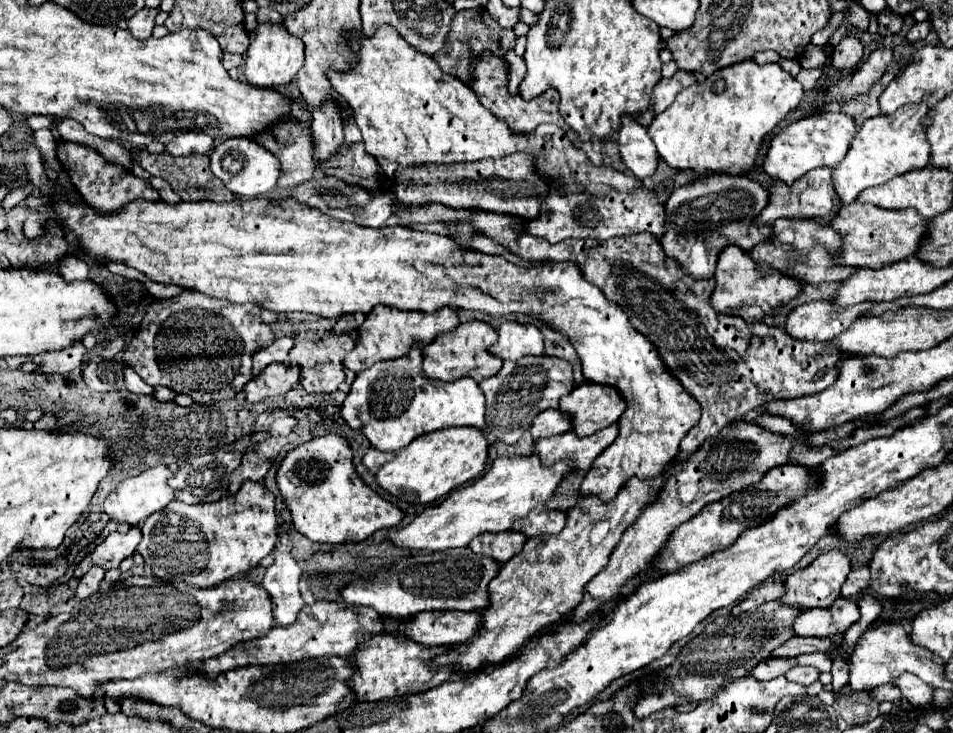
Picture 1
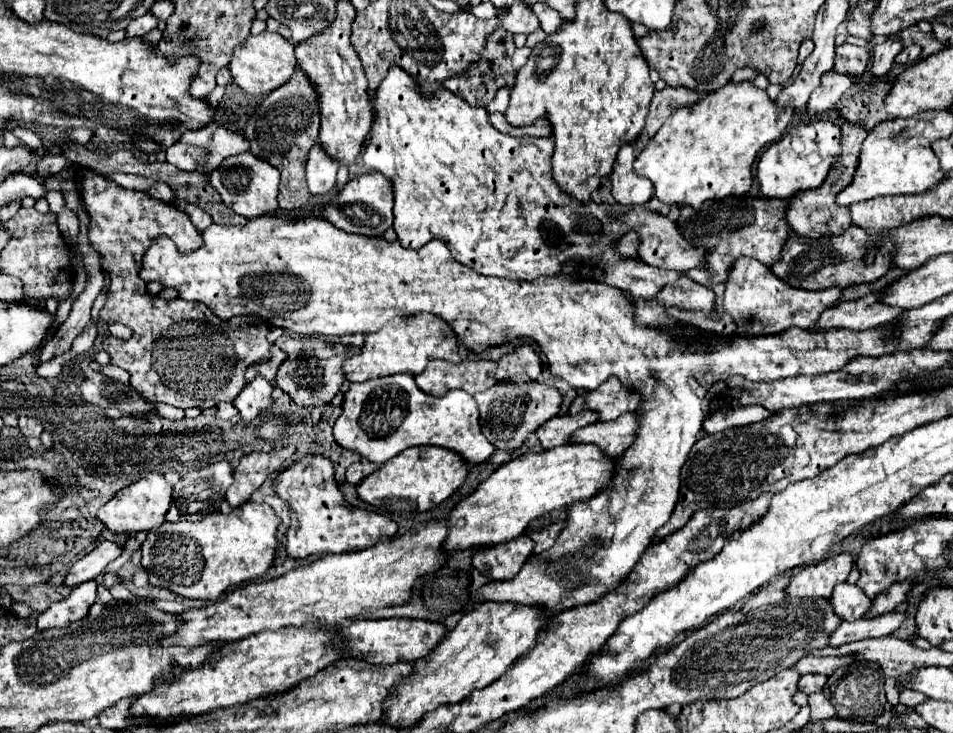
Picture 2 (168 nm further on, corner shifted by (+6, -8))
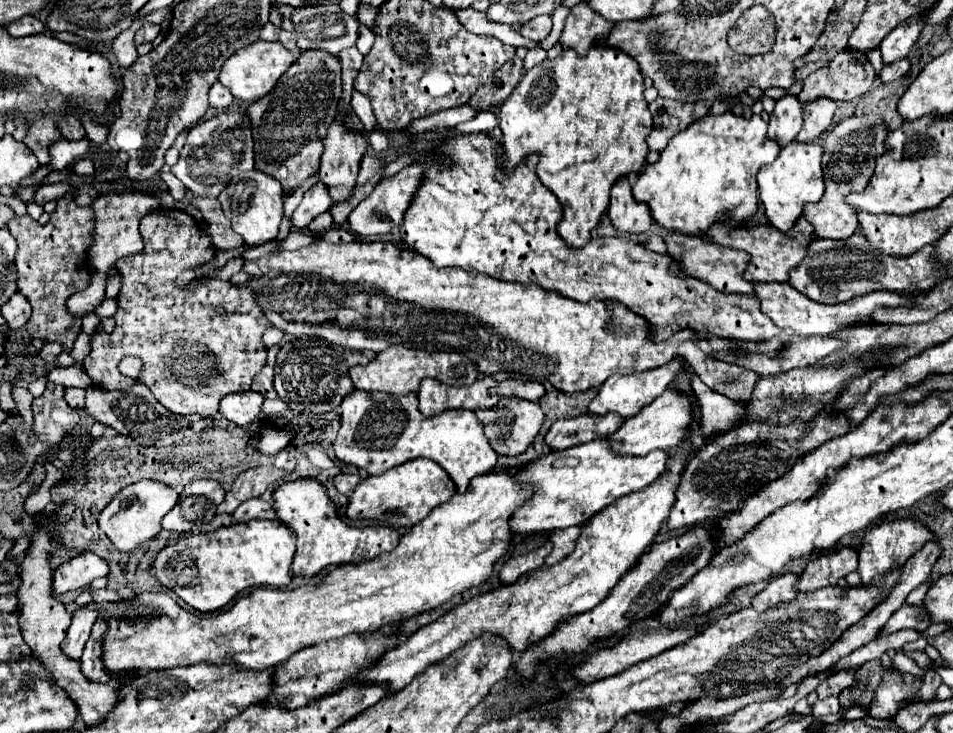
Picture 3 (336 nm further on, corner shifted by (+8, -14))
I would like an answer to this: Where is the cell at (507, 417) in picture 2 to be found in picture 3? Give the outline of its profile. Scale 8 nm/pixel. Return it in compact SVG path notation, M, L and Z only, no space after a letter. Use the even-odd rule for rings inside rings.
M502 397L496 407L476 409L474 413L480 419L480 423L484 425L484 435L488 439L488 443L492 445L492 449L498 455L508 455L508 457L524 453L526 447L538 435L542 423L546 421L546 415L538 401L528 401L528 399L520 399L520 397Z

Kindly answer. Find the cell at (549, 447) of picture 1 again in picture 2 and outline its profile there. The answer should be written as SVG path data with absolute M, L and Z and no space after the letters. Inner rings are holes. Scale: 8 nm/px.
M624 413L614 421L600 421L596 425L582 427L574 433L572 443L594 443L610 457L620 457L638 433L638 413Z

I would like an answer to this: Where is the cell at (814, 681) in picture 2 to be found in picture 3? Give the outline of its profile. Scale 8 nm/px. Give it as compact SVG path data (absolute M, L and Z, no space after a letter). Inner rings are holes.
M838 671L838 673L830 675L828 679L824 679L824 681L816 687L816 695L818 695L818 699L830 697L830 695L838 695L842 689L850 687L850 683L852 683L852 675L854 675L854 671Z

